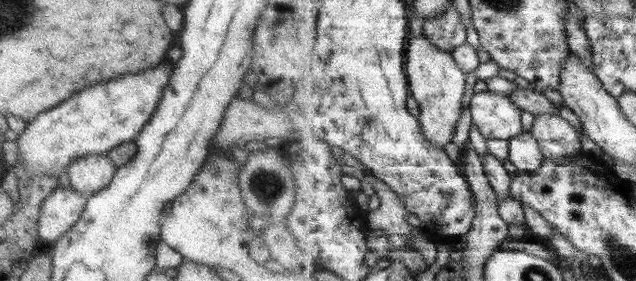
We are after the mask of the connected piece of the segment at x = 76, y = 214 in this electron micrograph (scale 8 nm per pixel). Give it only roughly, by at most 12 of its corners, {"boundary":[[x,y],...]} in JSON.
{"boundary":[[59,186],[41,204],[39,238],[54,244],[81,218],[88,197]]}

